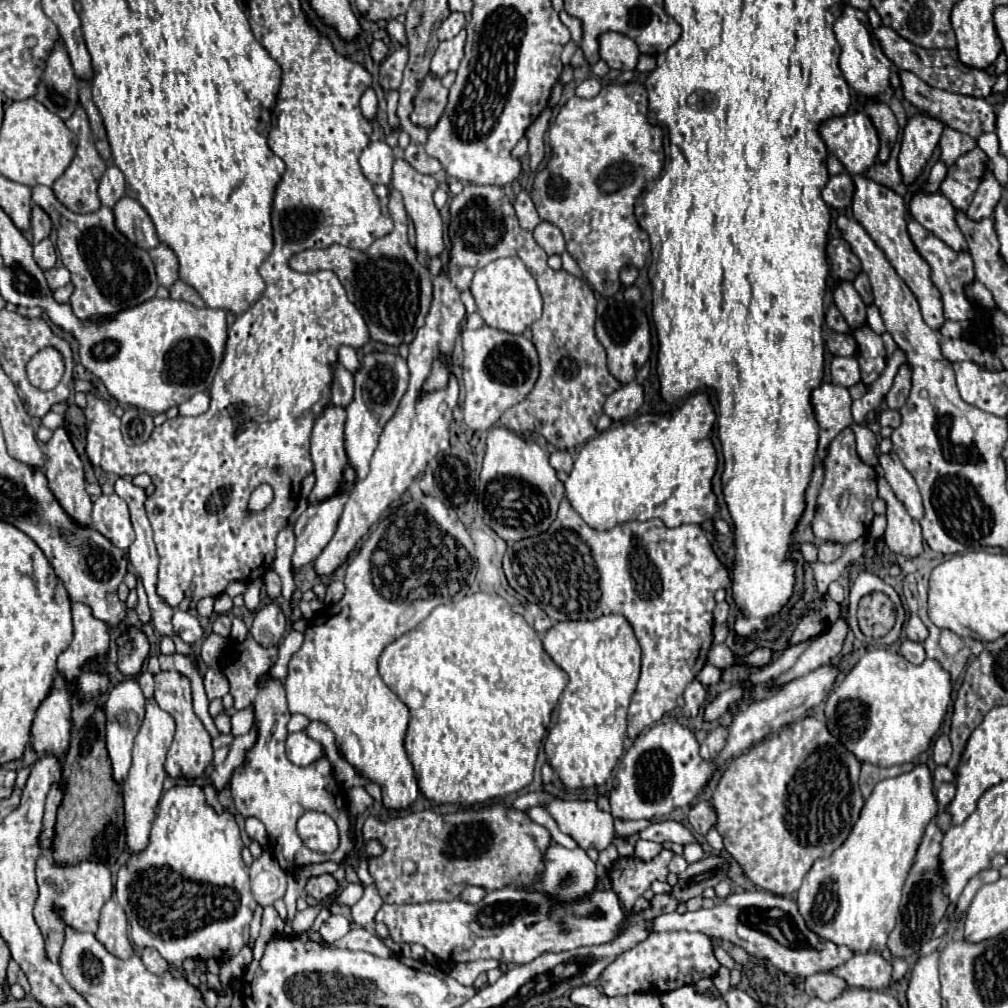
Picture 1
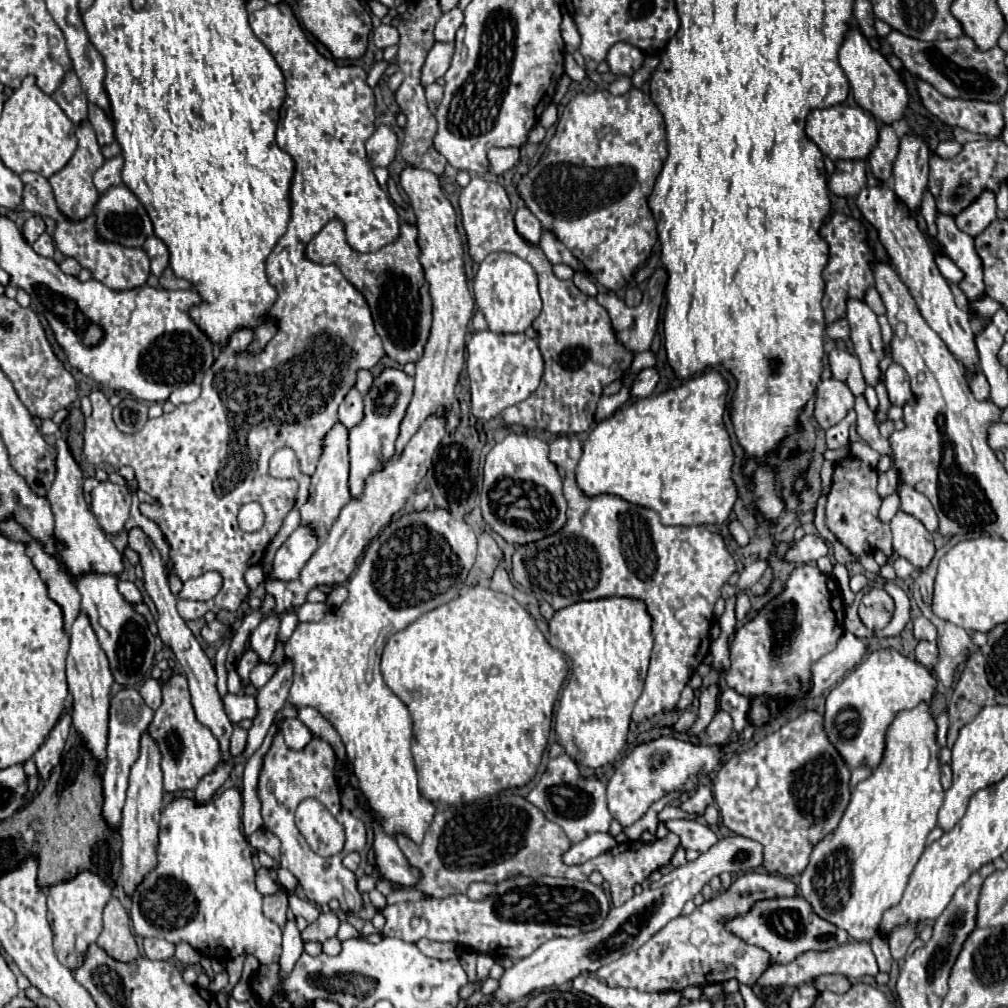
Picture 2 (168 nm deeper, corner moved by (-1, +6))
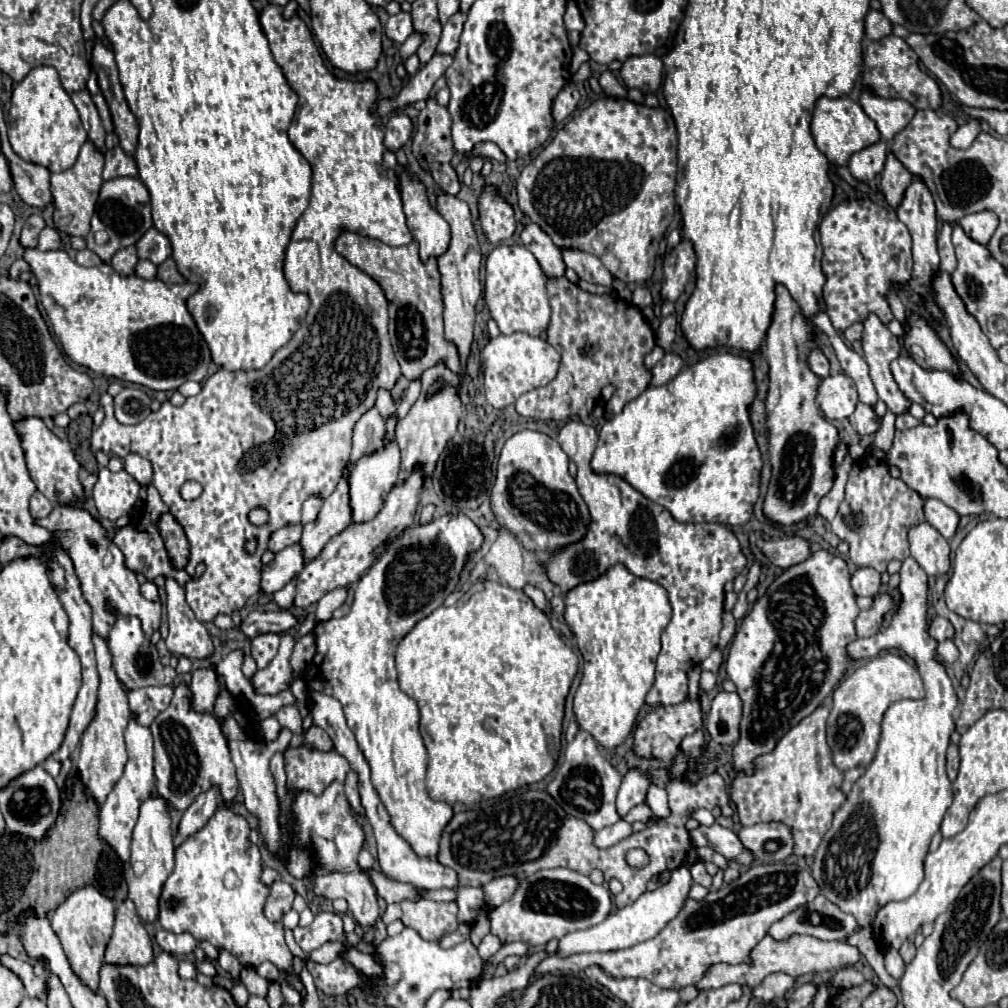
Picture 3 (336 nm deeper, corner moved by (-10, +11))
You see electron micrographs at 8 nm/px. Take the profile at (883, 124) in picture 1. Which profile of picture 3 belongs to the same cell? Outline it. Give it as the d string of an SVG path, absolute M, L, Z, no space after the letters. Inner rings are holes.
M889 154L885 162L885 170L881 174L881 188L891 208L897 208L901 204L905 188L911 184L911 180L913 180L911 172L907 172L907 168L903 168L903 164L899 164L899 160L895 160Z

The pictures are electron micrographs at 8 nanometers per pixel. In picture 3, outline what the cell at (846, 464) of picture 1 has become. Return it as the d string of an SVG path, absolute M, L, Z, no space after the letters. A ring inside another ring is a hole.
M873 456L855 460L849 474L845 500L831 522L831 530L849 544L849 558L853 564L871 566L877 572L885 572L893 558L905 560L909 556L907 532L911 526L921 522L925 522L923 500L915 490L907 488L903 480L893 478L885 462L879 462Z

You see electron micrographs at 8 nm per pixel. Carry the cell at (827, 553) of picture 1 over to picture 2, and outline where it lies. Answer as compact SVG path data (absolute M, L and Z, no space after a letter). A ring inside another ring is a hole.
M804 535L800 541L794 543L794 547L786 553L784 559L794 561L794 563L808 563L808 561L816 561L822 555L828 555L828 545L822 537L818 535Z

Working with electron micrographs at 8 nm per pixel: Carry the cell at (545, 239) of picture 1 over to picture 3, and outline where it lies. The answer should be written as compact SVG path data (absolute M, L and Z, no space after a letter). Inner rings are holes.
M567 250L563 252L563 260L567 264L567 268L575 270L577 276L585 282L591 284L603 284L603 286L611 286L613 276L611 272L601 264L601 260L589 252L579 252L579 250Z

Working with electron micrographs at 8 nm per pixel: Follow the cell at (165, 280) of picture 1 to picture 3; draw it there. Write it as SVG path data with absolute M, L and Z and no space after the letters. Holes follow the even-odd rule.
M149 228L139 238L135 248L137 248L139 258L147 258L153 264L161 264L165 258L171 256L171 244L169 244L167 236L163 236L157 228Z

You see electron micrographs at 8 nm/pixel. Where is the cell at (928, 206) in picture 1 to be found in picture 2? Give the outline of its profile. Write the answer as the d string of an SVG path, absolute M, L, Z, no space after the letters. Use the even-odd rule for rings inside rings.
M936 213L938 227L938 243L944 247L946 255L964 271L964 279L960 281L960 289L966 293L968 301L984 295L982 283L982 261L974 249L974 239L960 231L954 217L946 213Z

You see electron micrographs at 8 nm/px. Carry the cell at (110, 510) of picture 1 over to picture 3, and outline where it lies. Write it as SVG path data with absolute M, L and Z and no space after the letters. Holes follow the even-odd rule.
M101 468L97 474L97 484L93 488L93 500L101 518L115 522L119 516L127 514L139 496L139 484L125 470L111 472Z

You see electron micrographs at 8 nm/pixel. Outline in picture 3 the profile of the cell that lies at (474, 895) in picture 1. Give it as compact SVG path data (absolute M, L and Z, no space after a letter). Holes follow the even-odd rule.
M501 876L501 878L495 878L491 882L487 882L483 886L485 890L485 902L489 906L499 906L503 902L507 902L515 890L519 888L519 880L515 876Z

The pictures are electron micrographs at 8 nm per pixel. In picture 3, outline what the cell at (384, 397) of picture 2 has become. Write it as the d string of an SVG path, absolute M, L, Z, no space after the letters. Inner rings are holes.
M395 416L387 420L387 434L389 434L389 442L385 448L363 456L351 476L349 476L349 506L351 506L351 518L353 522L361 524L361 522L369 522L371 518L377 516L377 512L381 510L387 494L395 488L397 484L397 474L399 474L399 446L395 444Z

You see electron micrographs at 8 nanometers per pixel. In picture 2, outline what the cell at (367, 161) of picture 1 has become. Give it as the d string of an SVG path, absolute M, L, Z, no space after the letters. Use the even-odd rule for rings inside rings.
M380 125L374 131L374 135L366 141L366 155L368 155L368 161L370 161L372 169L388 167L394 161L396 149L398 149L396 133L390 127Z

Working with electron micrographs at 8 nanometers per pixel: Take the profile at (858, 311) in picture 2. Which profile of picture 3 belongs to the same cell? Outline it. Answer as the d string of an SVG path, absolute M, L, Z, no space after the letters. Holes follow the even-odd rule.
M871 314L865 320L863 352L865 352L865 360L871 370L871 380L877 388L879 398L887 404L887 408L891 408L895 416L907 414L911 402L899 390L889 370L889 364L893 358L899 356L901 346L899 346L899 340L889 332L885 324L881 324L881 320L875 314Z

